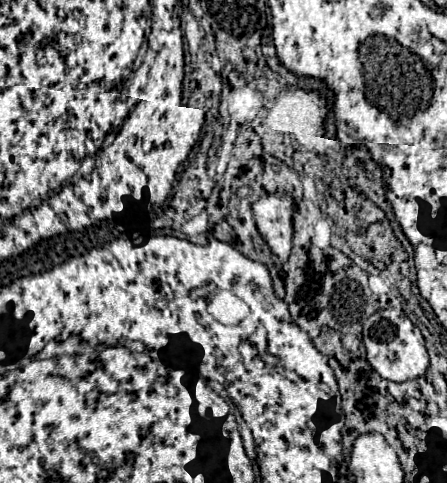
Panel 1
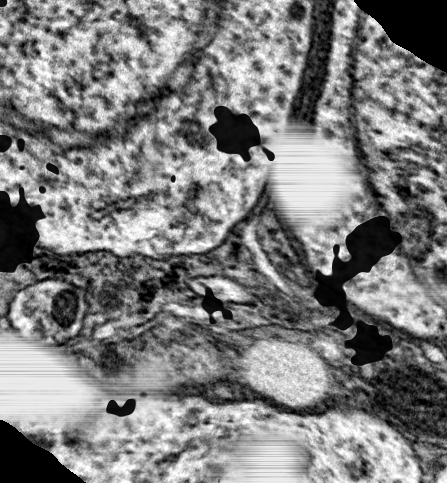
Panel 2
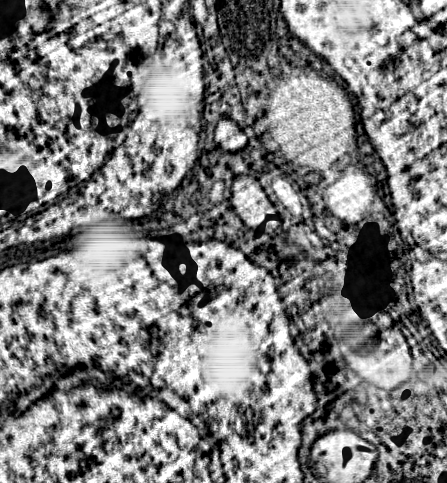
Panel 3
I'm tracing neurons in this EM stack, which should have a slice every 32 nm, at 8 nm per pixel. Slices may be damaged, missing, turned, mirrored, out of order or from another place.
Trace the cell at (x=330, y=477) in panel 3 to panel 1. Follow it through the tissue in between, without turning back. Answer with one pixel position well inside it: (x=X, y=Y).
(x=378, y=472)

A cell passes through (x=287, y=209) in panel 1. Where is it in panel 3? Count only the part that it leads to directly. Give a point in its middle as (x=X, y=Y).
(x=250, y=202)

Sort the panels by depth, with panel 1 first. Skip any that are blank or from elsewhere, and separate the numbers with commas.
1, 2, 3

